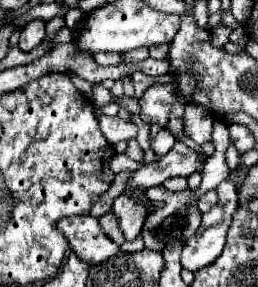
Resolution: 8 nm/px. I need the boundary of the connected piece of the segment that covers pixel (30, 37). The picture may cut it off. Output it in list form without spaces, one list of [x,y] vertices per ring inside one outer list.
[[[44,21],[28,23],[20,33],[20,43],[18,43],[20,51],[32,51],[42,43],[42,37],[44,37]]]

